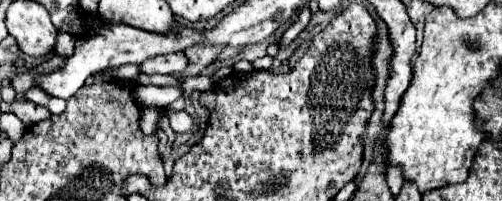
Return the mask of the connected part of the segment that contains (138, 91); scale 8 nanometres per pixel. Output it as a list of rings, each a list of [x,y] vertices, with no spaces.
[[[138,85],[135,88],[136,101],[145,106],[168,107],[181,95],[183,95],[183,89],[179,87]]]

